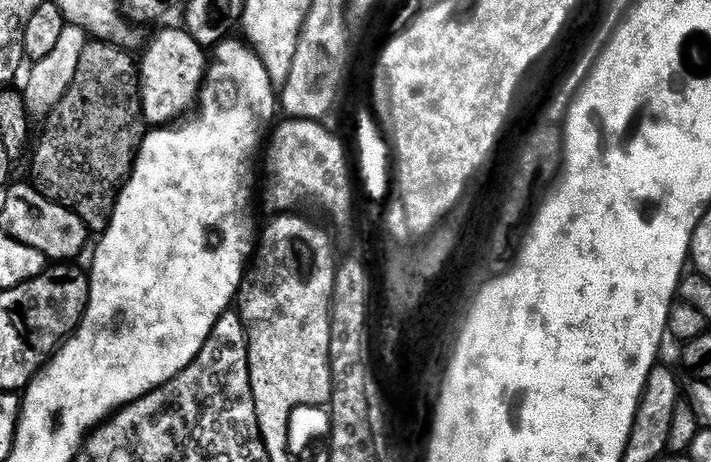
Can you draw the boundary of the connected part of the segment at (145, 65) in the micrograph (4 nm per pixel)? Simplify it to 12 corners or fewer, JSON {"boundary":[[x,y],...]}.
{"boundary":[[183,27],[138,60],[138,112],[172,126],[197,107],[210,60]]}

